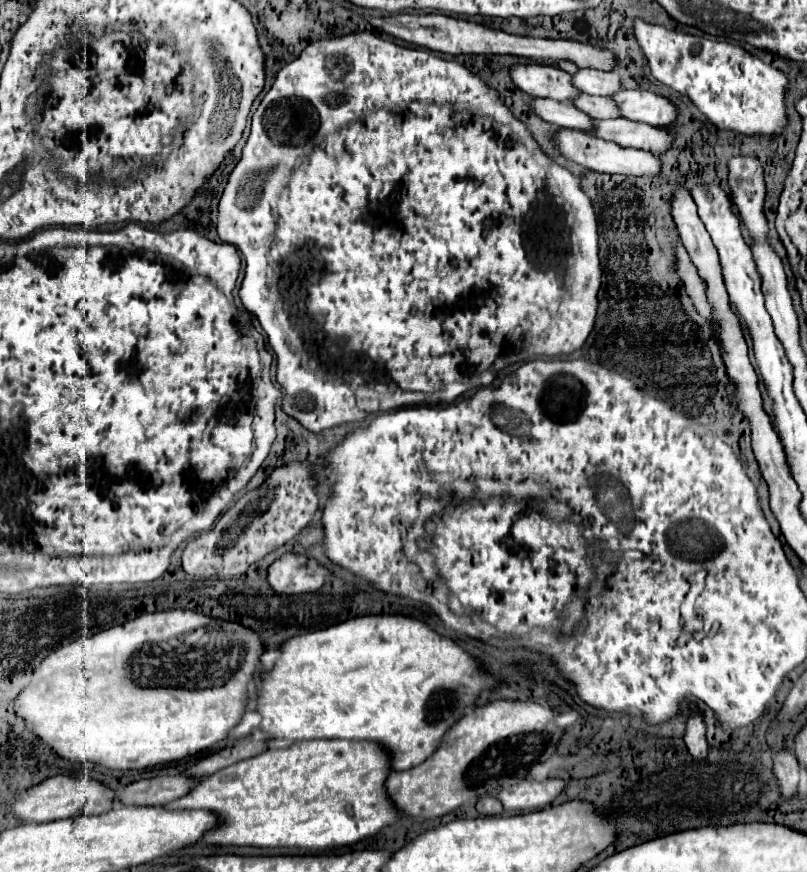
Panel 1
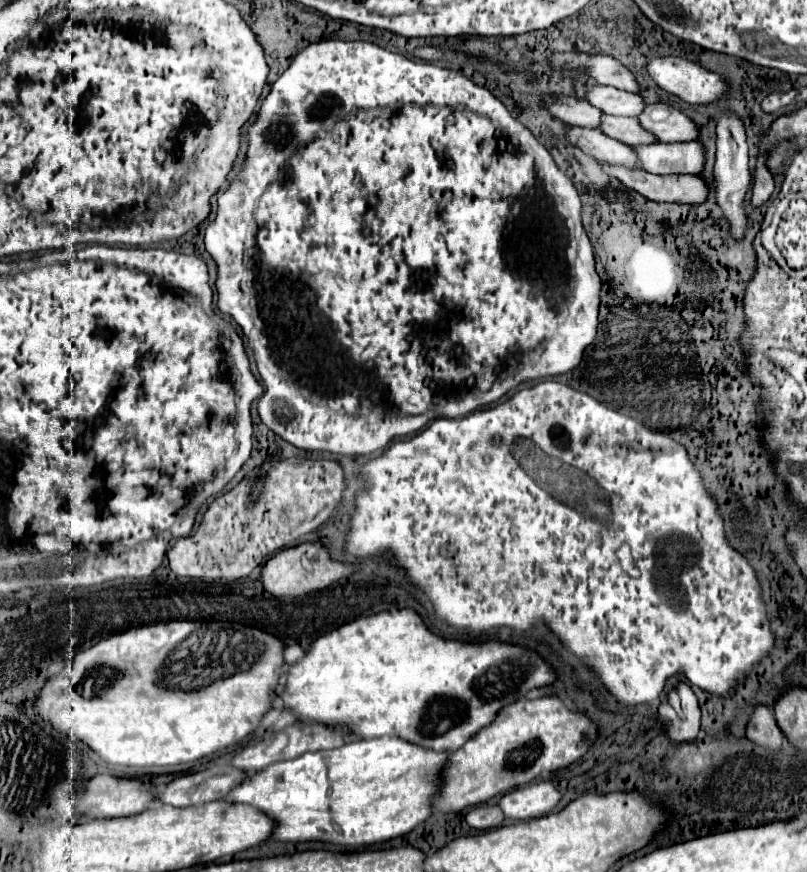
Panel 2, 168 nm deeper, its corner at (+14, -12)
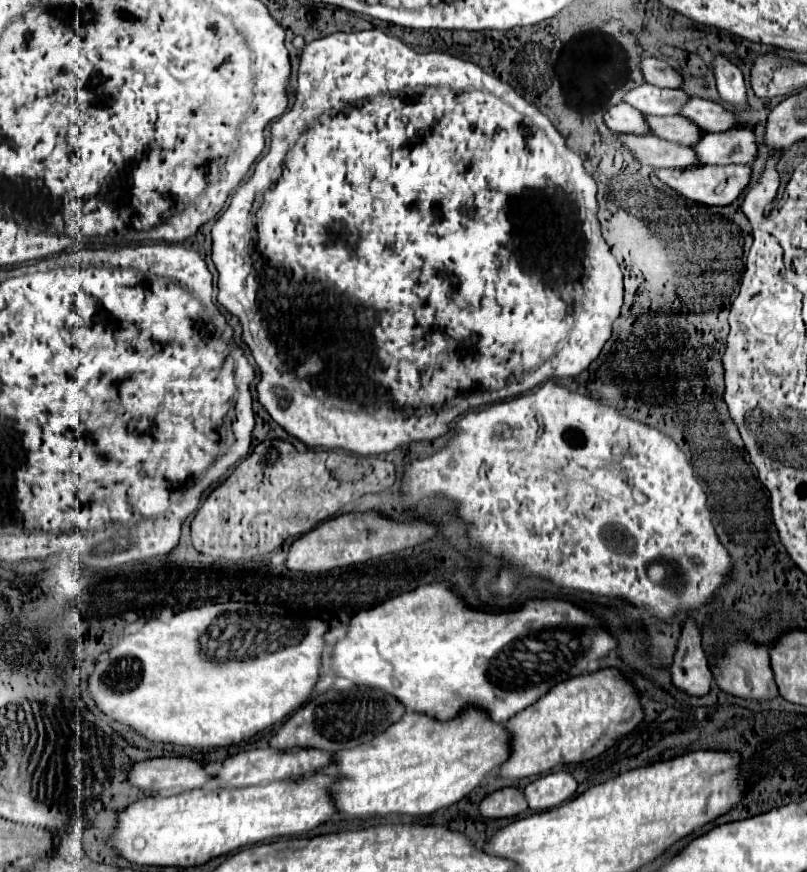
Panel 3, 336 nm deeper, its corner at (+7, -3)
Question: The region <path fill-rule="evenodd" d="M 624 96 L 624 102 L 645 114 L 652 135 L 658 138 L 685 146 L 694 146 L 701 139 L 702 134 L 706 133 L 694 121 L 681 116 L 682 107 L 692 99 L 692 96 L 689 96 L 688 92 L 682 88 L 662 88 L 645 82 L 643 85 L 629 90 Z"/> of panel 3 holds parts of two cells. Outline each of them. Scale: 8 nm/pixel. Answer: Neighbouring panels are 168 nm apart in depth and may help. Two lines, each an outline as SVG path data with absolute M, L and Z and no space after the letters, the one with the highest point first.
M645 82L629 90L624 95L624 102L646 115L666 117L680 115L681 109L692 99L682 88L662 88Z
M681 114L666 117L646 115L646 122L650 126L652 135L685 146L694 146L702 134L706 133L694 121Z

